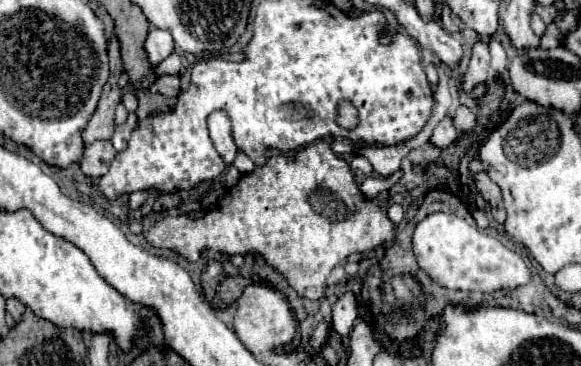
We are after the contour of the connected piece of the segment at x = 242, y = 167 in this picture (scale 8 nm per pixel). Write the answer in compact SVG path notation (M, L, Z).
M240 151L234 159L234 167L244 175L244 173L250 173L256 165L252 163L252 159L248 159L248 155L244 155L244 151Z

